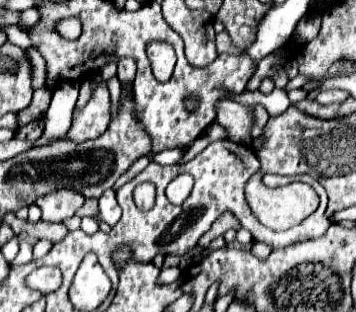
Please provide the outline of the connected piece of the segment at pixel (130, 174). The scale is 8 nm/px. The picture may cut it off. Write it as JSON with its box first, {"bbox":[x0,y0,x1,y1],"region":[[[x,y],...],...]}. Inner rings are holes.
{"bbox":[113,156,150,191],"region":[[[143,156],[136,160],[132,166],[117,180],[113,186],[113,190],[117,191],[121,186],[139,174],[148,164],[150,160],[148,156]]]}

